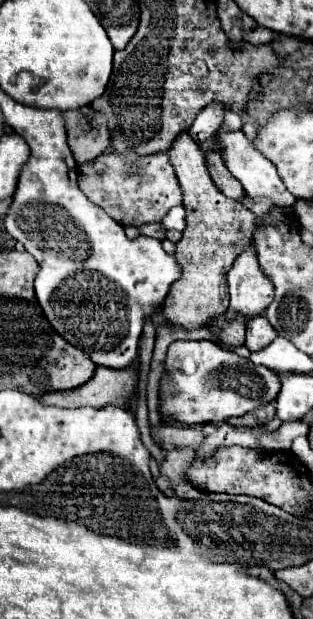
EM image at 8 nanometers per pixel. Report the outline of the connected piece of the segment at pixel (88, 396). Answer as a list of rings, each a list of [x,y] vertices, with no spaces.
[[[136,366],[128,370],[108,370],[96,368],[94,376],[78,388],[72,390],[56,390],[38,400],[46,406],[60,406],[60,408],[78,408],[78,406],[92,406],[102,408],[108,404],[126,404],[134,402],[136,396],[136,382],[138,372]]]

